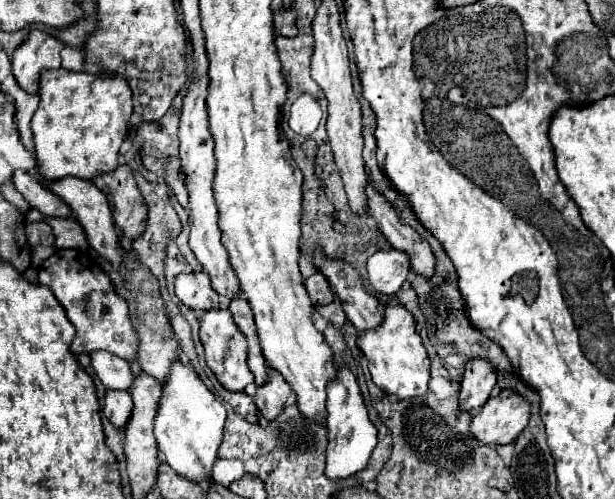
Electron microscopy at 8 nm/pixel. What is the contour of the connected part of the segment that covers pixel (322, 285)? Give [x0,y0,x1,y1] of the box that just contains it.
[305,272,335,306]

